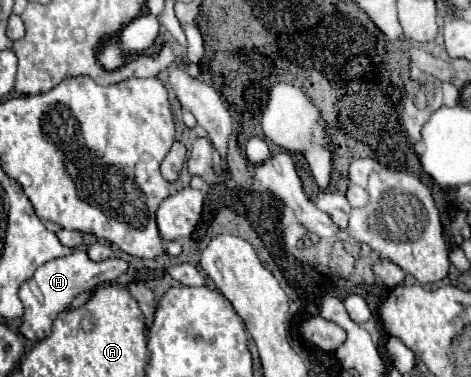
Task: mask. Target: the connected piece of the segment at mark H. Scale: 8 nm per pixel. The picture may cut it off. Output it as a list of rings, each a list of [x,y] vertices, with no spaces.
[[[75,250],[71,256],[65,256],[65,258],[49,260],[41,268],[37,268],[33,278],[31,278],[31,282],[35,282],[37,290],[31,290],[33,286],[29,282],[25,282],[21,286],[21,290],[19,290],[19,298],[21,298],[23,306],[25,306],[21,334],[25,338],[29,338],[29,340],[35,340],[35,342],[47,338],[51,334],[51,326],[53,326],[55,318],[61,312],[71,310],[71,302],[73,302],[73,298],[77,294],[93,288],[97,282],[113,282],[125,270],[127,270],[125,260],[109,258],[109,260],[103,260],[103,262],[91,262],[83,250]]]

